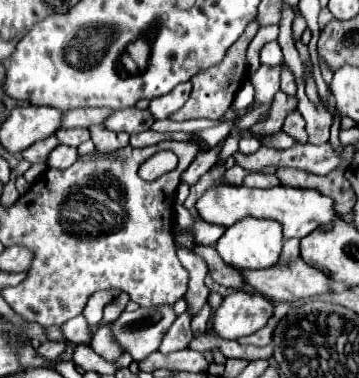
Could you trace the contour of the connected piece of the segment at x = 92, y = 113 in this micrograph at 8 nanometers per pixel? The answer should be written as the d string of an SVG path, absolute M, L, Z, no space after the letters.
M86 108L86 110L68 110L62 118L64 128L76 128L76 126L92 126L92 124L102 124L112 110L98 110L98 108Z

